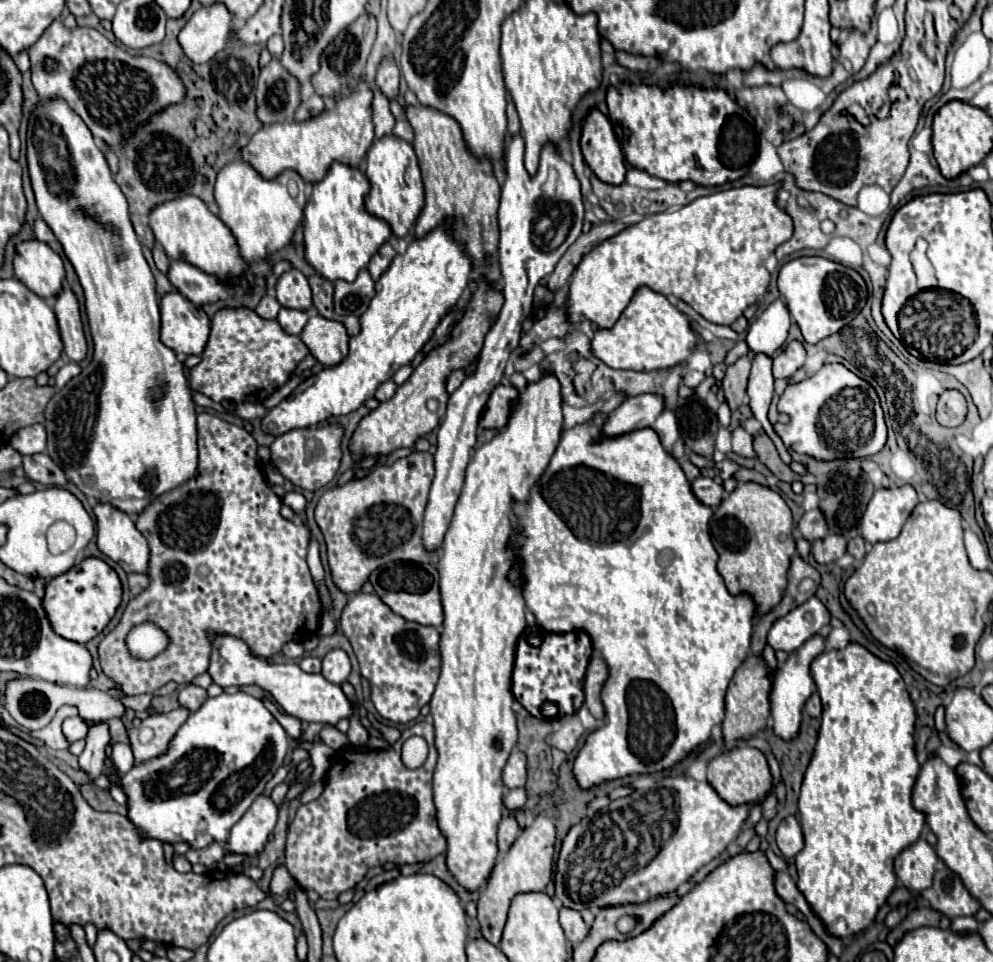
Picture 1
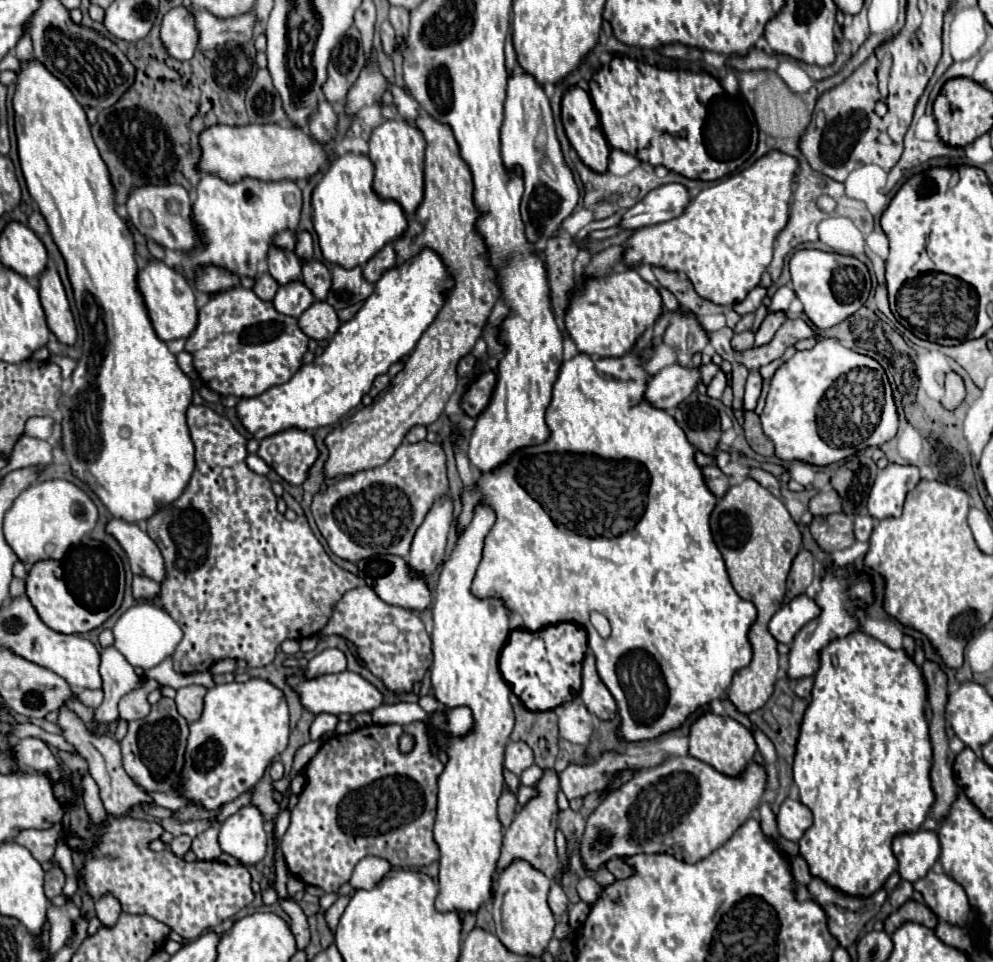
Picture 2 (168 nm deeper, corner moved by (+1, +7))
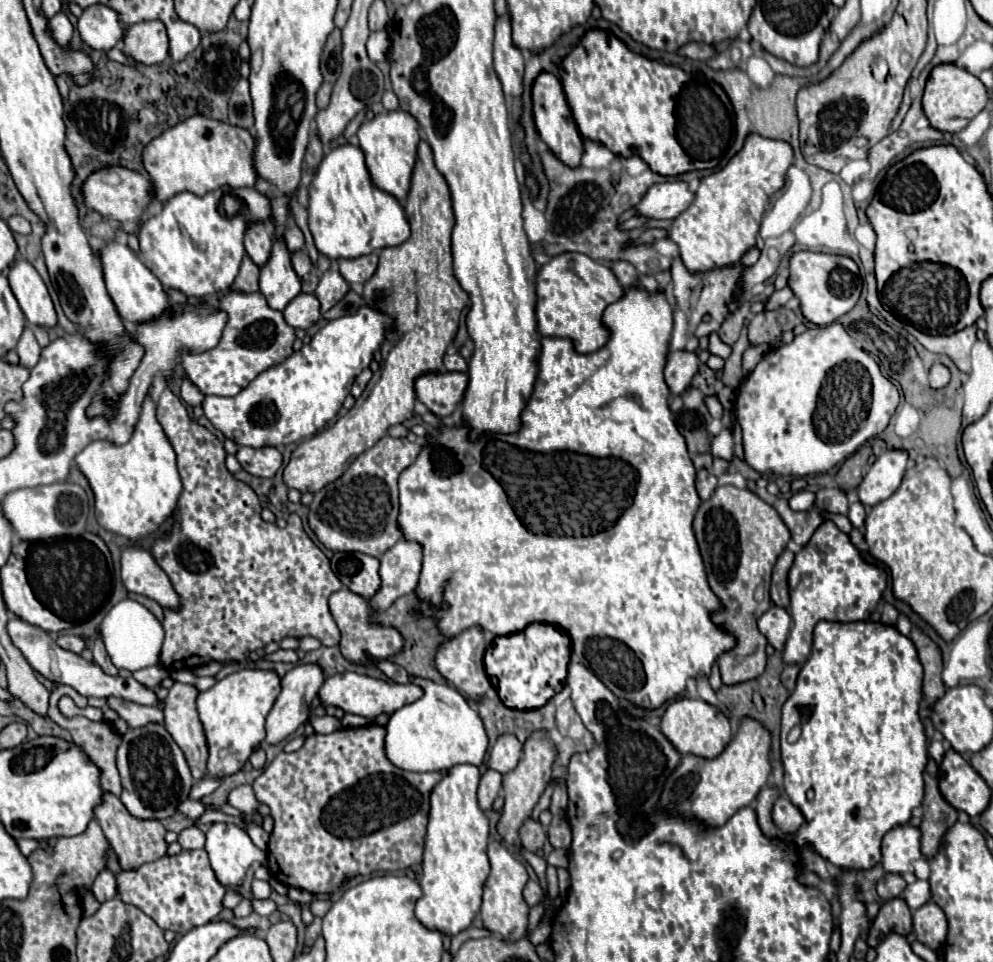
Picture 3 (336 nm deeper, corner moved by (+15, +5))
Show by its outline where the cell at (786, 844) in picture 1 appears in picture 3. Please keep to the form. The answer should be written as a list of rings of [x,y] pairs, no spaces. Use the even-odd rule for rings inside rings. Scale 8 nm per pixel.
[[[780,796],[780,798],[774,802],[772,818],[774,818],[774,824],[780,828],[782,834],[796,834],[796,830],[798,830],[798,828],[802,826],[802,822],[804,822],[802,812],[800,812],[786,796]]]

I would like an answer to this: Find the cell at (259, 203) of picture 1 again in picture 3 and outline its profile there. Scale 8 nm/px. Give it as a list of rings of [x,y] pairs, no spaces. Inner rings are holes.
[[[244,188],[244,200],[242,200],[238,212],[234,216],[226,216],[226,212],[222,210],[222,198],[224,198],[222,190],[212,190],[204,196],[194,196],[190,192],[182,192],[182,194],[176,194],[174,198],[170,198],[160,214],[152,216],[150,220],[146,220],[142,224],[142,228],[138,232],[140,254],[142,254],[142,260],[148,266],[148,270],[162,282],[162,286],[180,290],[186,296],[194,296],[194,298],[204,298],[208,294],[226,292],[232,286],[232,282],[238,274],[242,256],[246,254],[244,242],[242,242],[246,224],[250,220],[268,222],[270,206],[268,206],[268,198],[264,194],[260,194],[252,188]]]

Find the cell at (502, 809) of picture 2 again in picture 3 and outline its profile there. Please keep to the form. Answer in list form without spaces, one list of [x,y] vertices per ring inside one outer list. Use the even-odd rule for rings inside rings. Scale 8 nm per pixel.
[[[486,770],[480,778],[480,786],[478,786],[478,804],[482,810],[490,810],[494,798],[500,792],[500,782],[502,782],[502,774],[496,770]]]

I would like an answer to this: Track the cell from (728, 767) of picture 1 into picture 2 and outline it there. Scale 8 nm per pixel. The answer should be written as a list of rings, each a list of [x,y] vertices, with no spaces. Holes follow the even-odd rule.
[[[704,714],[700,716],[692,728],[690,728],[690,748],[688,754],[710,764],[714,770],[726,774],[726,776],[742,776],[746,766],[752,764],[752,758],[756,754],[758,746],[750,730],[746,730],[742,724],[738,724],[732,718],[720,718],[716,714]]]

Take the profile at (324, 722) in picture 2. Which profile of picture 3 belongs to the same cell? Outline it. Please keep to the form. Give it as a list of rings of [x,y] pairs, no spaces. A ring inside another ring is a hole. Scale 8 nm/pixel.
[[[300,664],[282,678],[282,692],[266,718],[266,742],[268,744],[278,744],[286,740],[300,724],[308,722],[310,712],[312,712],[312,700],[318,694],[322,682],[324,682],[324,672],[316,664]]]

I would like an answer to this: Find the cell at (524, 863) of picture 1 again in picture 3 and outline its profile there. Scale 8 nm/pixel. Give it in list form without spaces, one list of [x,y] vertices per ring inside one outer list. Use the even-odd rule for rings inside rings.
[[[534,730],[528,740],[524,742],[522,748],[524,756],[520,758],[518,766],[512,772],[506,772],[502,776],[502,790],[504,790],[504,812],[498,824],[498,832],[502,834],[502,838],[506,840],[506,844],[510,846],[520,846],[520,836],[518,836],[518,828],[522,826],[522,822],[532,814],[532,808],[536,806],[538,798],[542,796],[542,792],[546,790],[550,778],[552,778],[552,764],[558,758],[556,752],[556,744],[550,740],[550,734],[546,730]]]

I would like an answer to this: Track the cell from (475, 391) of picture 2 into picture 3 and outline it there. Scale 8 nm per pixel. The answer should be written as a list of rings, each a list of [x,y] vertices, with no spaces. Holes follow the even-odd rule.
[[[426,372],[416,378],[416,398],[438,418],[450,416],[464,396],[468,376],[462,372]]]

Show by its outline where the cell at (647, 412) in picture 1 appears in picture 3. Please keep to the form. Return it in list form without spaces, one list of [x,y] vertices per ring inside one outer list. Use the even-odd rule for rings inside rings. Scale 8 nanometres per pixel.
[[[688,350],[670,352],[668,364],[664,368],[664,376],[672,394],[682,394],[686,390],[686,386],[692,382],[694,374],[698,372],[698,364],[700,360],[696,352],[688,352]]]

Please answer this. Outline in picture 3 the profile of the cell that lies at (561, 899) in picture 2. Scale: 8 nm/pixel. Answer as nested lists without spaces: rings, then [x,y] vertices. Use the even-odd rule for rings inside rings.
[[[528,880],[526,886],[524,886],[524,900],[526,900],[526,904],[528,904],[528,906],[534,906],[534,904],[540,902],[540,898],[542,898],[542,888],[540,888],[540,884]]]

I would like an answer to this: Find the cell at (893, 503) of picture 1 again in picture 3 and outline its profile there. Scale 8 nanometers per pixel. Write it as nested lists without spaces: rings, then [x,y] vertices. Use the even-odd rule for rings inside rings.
[[[884,450],[858,486],[860,502],[866,506],[874,506],[876,502],[882,502],[884,498],[892,496],[902,482],[906,460],[906,450]]]

